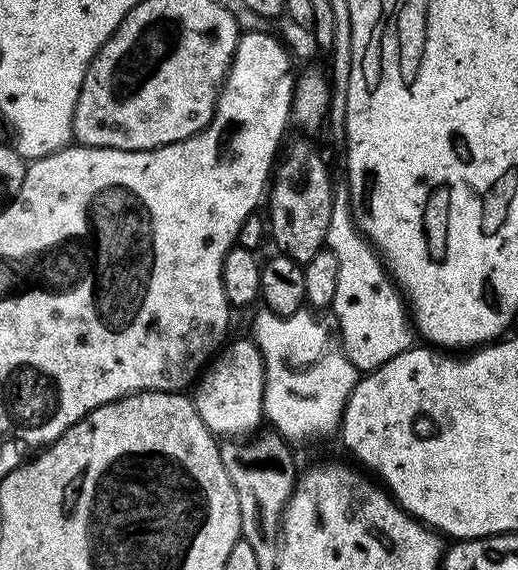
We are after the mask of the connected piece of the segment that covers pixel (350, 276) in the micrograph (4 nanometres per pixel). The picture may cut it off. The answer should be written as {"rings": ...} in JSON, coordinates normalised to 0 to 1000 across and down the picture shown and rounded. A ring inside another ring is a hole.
{"rings":[[[666,325],[645,328],[641,388],[633,388],[629,433],[649,444],[649,458],[656,463],[641,551],[653,558],[660,611],[672,633],[680,633],[695,654],[724,651],[728,644],[757,633],[757,626],[801,607],[803,581],[768,496],[757,488],[722,428],[691,404],[683,389],[683,374],[676,368],[676,332]]]}

